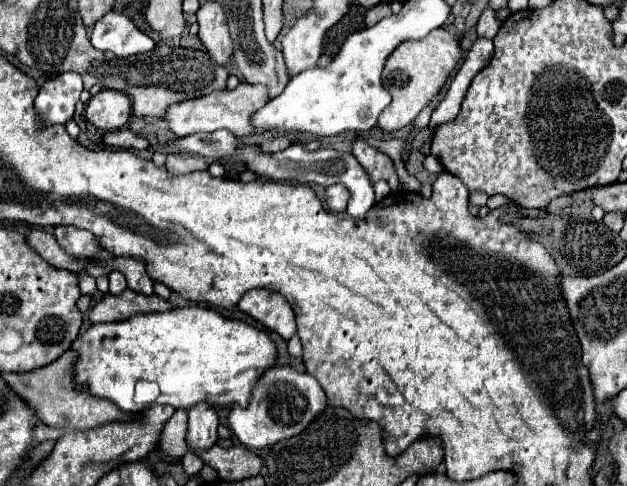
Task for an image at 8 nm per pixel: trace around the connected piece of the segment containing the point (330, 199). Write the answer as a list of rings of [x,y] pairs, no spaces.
[[[333,184],[325,190],[325,202],[333,212],[345,212],[349,200],[349,190],[343,184]]]

